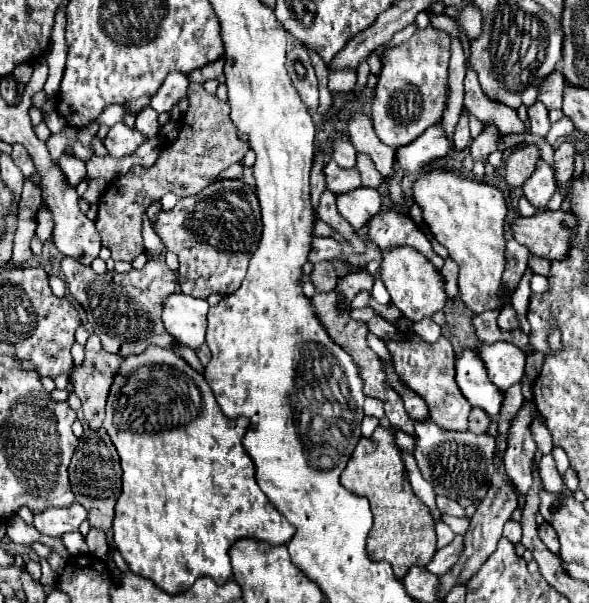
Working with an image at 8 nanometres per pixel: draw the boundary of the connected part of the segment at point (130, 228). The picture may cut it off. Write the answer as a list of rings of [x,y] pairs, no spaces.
[[[201,83],[189,87],[189,109],[179,121],[179,137],[163,145],[153,167],[131,167],[123,177],[109,183],[99,199],[99,213],[95,219],[97,231],[105,247],[111,249],[113,261],[133,261],[145,251],[143,247],[143,215],[147,207],[169,191],[179,191],[179,197],[189,197],[203,191],[217,175],[233,163],[239,163],[249,151],[249,143],[241,141],[229,117],[229,103],[209,95]]]

